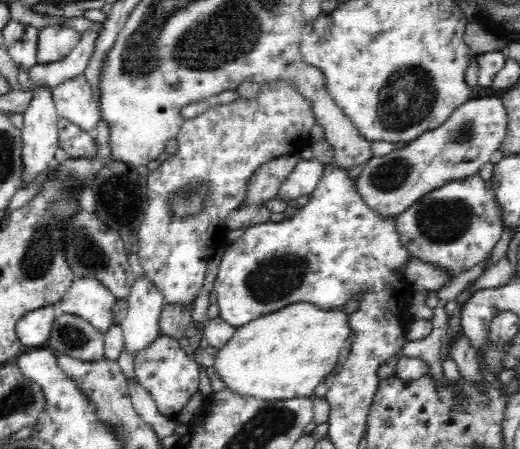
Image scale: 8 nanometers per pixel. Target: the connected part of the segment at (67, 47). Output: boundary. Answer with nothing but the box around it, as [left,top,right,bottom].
[37,26,81,65]

